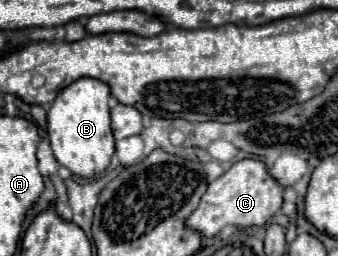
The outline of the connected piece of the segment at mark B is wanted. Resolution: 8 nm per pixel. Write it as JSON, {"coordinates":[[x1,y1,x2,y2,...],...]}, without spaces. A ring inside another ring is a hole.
{"coordinates":[[79,78,69,84,55,98,47,112,47,132,51,140,53,154,61,166,65,166,71,174,83,178,99,176,109,164,115,152,115,138,111,132,111,116,109,116,109,86,95,78]]}

